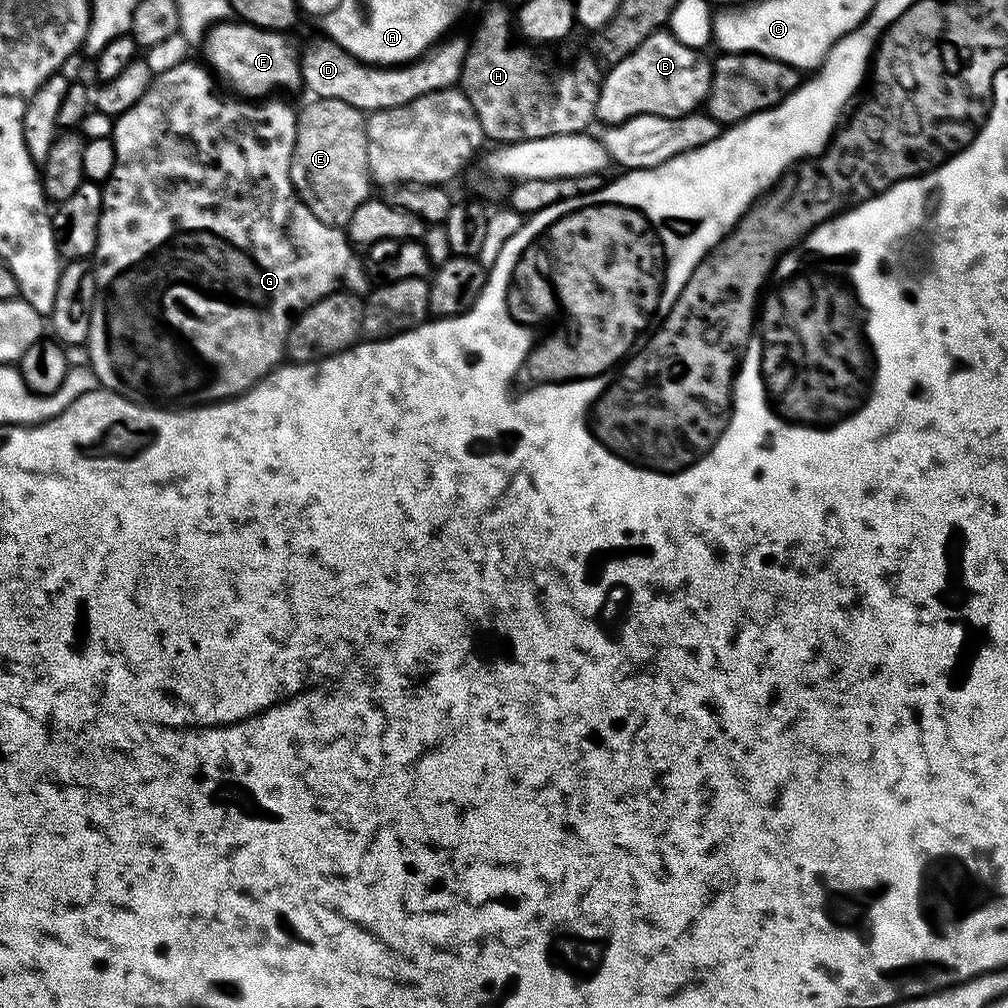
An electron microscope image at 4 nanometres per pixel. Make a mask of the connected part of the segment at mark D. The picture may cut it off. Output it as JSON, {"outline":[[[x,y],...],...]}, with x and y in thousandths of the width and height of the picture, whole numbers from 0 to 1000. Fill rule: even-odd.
{"outline":[[[316,39],[308,41],[300,48],[298,78],[301,86],[306,86],[311,96],[318,99],[338,99],[356,107],[362,113],[407,103],[419,93],[447,87],[453,82],[455,73],[460,68],[461,49],[452,48],[448,52],[447,46],[440,43],[404,65],[374,65],[354,60],[330,40]]]}

